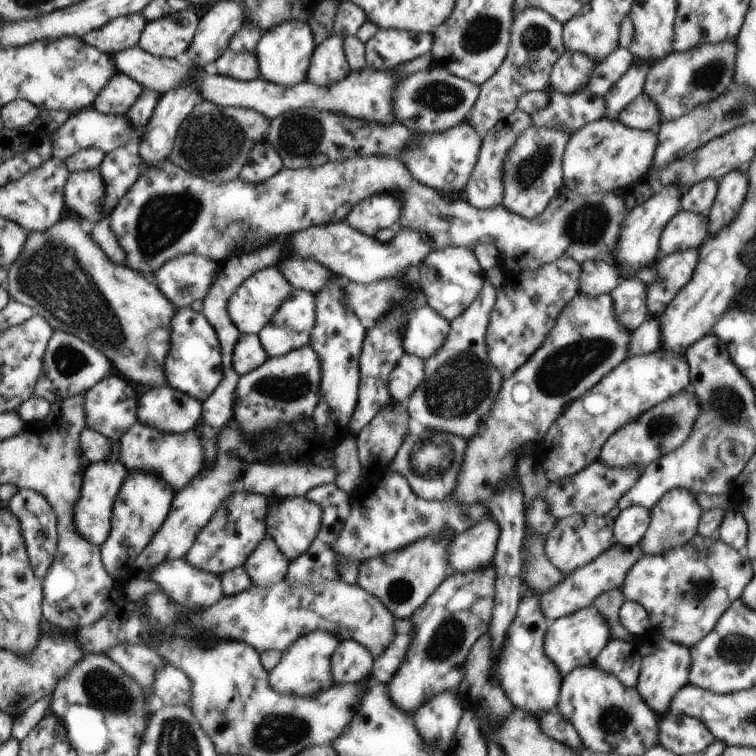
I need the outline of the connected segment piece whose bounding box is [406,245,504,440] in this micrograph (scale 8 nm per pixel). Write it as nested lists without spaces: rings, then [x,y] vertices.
[[[478,245],[472,250],[484,269],[485,283],[474,302],[458,318],[450,322],[449,335],[443,347],[424,361],[425,379],[406,402],[409,415],[424,426],[427,434],[444,431],[464,440],[471,439],[480,431],[480,426],[484,423],[482,420],[486,418],[490,406],[493,406],[504,379],[490,364],[485,343],[498,291],[490,281],[486,281],[486,272],[487,269],[499,266],[499,252],[494,245]]]

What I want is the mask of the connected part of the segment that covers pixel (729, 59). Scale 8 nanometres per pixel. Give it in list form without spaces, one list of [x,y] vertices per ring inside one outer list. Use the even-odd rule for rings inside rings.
[[[737,40],[704,43],[692,51],[672,52],[648,71],[643,92],[656,104],[661,120],[677,119],[702,103],[713,101],[734,83]]]

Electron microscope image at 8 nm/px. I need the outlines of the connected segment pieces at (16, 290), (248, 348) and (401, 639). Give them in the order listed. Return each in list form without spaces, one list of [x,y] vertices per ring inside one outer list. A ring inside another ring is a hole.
[[[66,211],[63,218],[58,221],[53,227],[50,227],[46,232],[32,231],[24,243],[23,249],[20,251],[19,257],[8,268],[8,281],[6,290],[12,299],[19,303],[30,306],[33,313],[43,316],[49,321],[53,330],[64,331],[81,337],[84,342],[91,344],[95,349],[102,351],[108,357],[108,360],[114,366],[114,372],[120,374],[126,381],[134,382],[134,384],[148,386],[155,389],[156,387],[168,387],[167,378],[165,377],[165,360],[170,350],[171,345],[171,320],[174,318],[177,307],[171,303],[163,294],[162,291],[152,282],[150,277],[133,271],[130,268],[124,268],[124,265],[112,264],[111,260],[106,258],[106,254],[92,242],[88,232],[89,225],[83,220],[80,214],[74,214],[72,211]]]
[[[242,335],[233,350],[233,367],[242,376],[264,364],[267,358],[259,335]]]
[[[395,619],[395,636],[391,645],[380,656],[380,660],[376,660],[372,674],[376,680],[380,680],[382,684],[387,685],[392,675],[398,670],[400,663],[404,660],[411,634],[413,632],[413,624],[411,619]]]

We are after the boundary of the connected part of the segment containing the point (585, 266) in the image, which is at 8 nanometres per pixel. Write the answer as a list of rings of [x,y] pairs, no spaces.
[[[588,259],[581,264],[579,293],[589,297],[608,295],[620,282],[615,266],[602,259]]]

